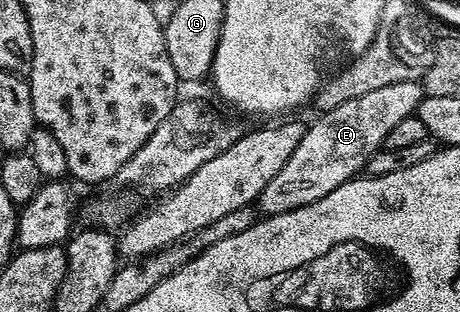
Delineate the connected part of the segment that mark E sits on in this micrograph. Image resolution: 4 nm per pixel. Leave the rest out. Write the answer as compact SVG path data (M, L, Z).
M421 81L391 83L367 95L359 95L359 99L347 99L347 103L335 107L335 111L320 114L316 118L318 121L306 128L291 159L283 163L283 171L263 187L259 198L260 212L274 217L295 211L323 199L323 195L335 191L335 187L353 180L364 170L369 156L384 146L388 133L401 120L416 114L422 96Z

